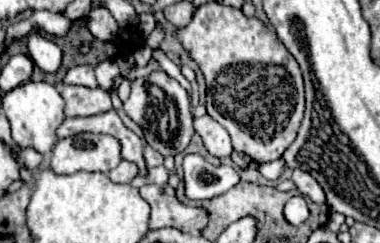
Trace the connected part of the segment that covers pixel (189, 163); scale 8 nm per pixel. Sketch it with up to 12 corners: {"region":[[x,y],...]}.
{"region":[[184,157],[186,195],[212,199],[234,187],[240,173]]}

